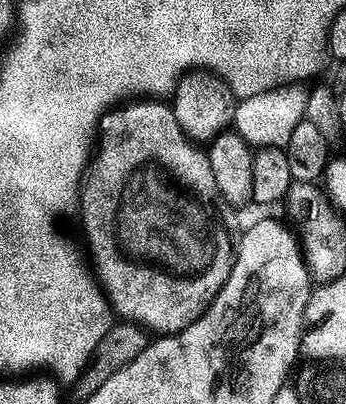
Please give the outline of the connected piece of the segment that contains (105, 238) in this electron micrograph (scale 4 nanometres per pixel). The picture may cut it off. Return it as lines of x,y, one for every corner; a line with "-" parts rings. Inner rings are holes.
133,100
105,111
99,127
99,145
96,147
95,157
87,167
79,199
79,215
81,214
81,222
85,225
85,242
89,245
88,257
91,259
91,270
99,283
101,293
109,303
110,311
118,319
133,323
157,336
177,334
180,330
189,327
200,314
205,312
215,295
223,288
233,267
235,253
234,243
232,241
229,243
229,234
217,219
219,195
215,188
215,178
211,176
208,153
200,145
189,141
188,136
182,132
175,120
172,105
165,103
164,106
163,103
164,101
161,100

